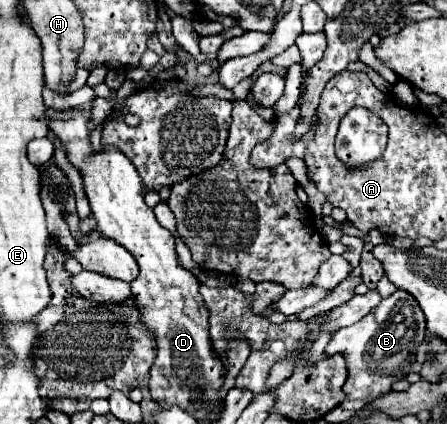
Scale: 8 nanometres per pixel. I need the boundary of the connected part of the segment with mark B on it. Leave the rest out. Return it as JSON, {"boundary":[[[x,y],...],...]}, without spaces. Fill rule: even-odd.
{"boundary":[[[396,289],[358,323],[338,329],[326,347],[326,355],[346,353],[348,381],[344,383],[344,393],[348,399],[364,399],[370,405],[378,397],[390,393],[392,385],[412,371],[412,365],[416,363],[416,349],[424,337],[426,319],[418,301],[410,293]]]}

